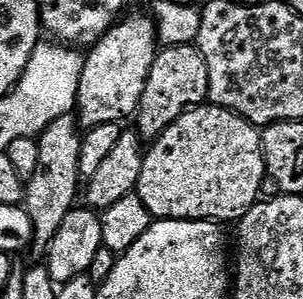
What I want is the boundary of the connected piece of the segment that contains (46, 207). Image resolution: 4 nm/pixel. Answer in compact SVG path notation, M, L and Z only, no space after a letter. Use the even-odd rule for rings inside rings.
M74 113L57 116L49 128L45 128L37 138L39 144L37 172L26 179L25 209L29 212L29 220L33 220L35 240L31 243L30 253L46 255L47 245L57 236L57 228L65 221L65 216L76 209L75 197L81 194L81 144L83 134Z

